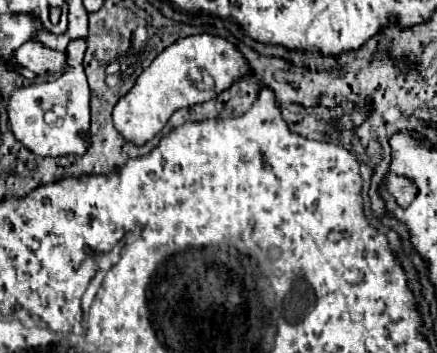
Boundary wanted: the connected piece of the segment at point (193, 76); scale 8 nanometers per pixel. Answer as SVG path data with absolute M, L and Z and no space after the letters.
M207 33L183 37L159 53L155 61L137 77L131 91L117 101L113 117L115 129L119 129L119 133L123 133L129 141L143 145L165 127L167 119L177 109L215 99L249 70L248 62L225 39Z

